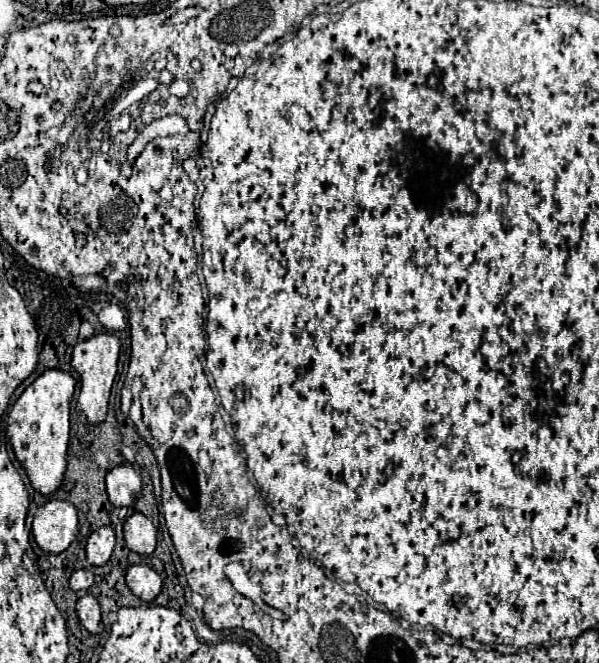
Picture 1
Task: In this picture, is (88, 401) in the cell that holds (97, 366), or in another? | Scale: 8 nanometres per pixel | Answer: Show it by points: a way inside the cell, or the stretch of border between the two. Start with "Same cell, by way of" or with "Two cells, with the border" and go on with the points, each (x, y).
Same cell, by way of (90, 384)

